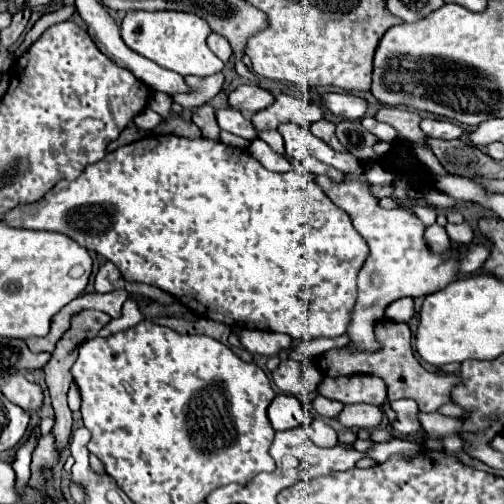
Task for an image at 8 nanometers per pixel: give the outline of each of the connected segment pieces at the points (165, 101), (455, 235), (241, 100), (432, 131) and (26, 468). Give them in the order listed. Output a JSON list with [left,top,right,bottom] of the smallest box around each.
[[148,92,173,118],[446,222,474,244],[228,84,274,116],[420,118,462,140],[12,432,36,490]]

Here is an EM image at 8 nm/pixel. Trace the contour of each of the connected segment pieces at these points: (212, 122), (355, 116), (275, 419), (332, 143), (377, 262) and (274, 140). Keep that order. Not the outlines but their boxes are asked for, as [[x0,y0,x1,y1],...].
[[192,104,220,142],[320,92,366,120],[268,394,310,430],[310,120,346,152],[316,176,458,350],[258,130,284,154]]

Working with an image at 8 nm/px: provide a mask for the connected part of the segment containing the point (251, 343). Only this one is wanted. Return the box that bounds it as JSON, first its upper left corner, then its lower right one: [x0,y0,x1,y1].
[232,328,292,356]

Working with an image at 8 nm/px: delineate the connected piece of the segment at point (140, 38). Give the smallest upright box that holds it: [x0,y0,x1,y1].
[120,10,224,76]

